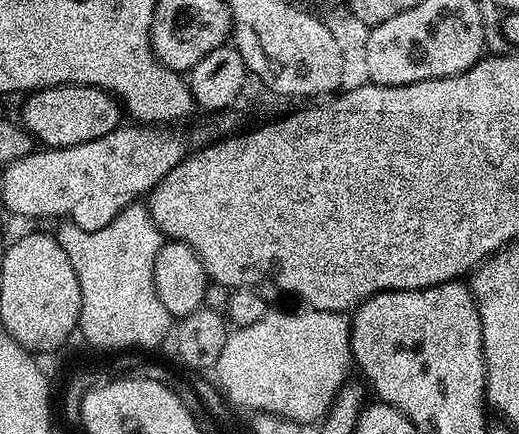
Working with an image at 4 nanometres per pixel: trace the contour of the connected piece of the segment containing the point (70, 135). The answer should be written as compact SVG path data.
M47 87L31 92L18 116L19 122L30 132L37 144L49 147L69 147L106 137L115 127L121 126L122 107L115 95L100 87Z

